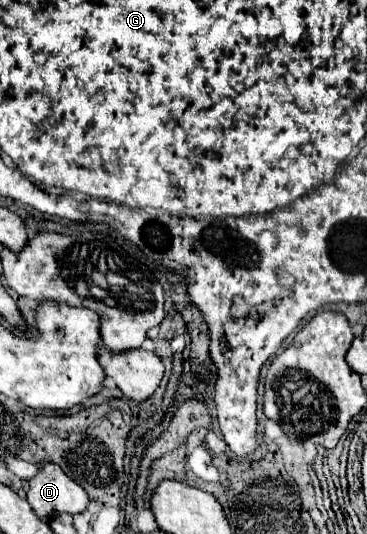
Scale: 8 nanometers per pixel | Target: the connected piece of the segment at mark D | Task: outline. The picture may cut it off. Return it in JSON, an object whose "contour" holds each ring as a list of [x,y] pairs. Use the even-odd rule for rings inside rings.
{"contour":[[[42,462],[38,474],[28,480],[26,498],[40,518],[50,518],[60,512],[78,514],[88,506],[86,490],[52,462]]]}

